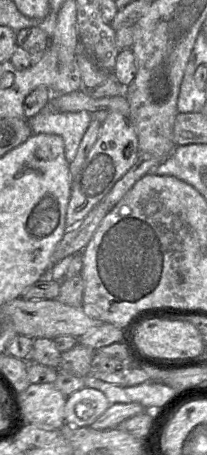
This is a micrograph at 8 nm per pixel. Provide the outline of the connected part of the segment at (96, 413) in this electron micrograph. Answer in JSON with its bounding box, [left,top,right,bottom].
[65,387,110,427]

